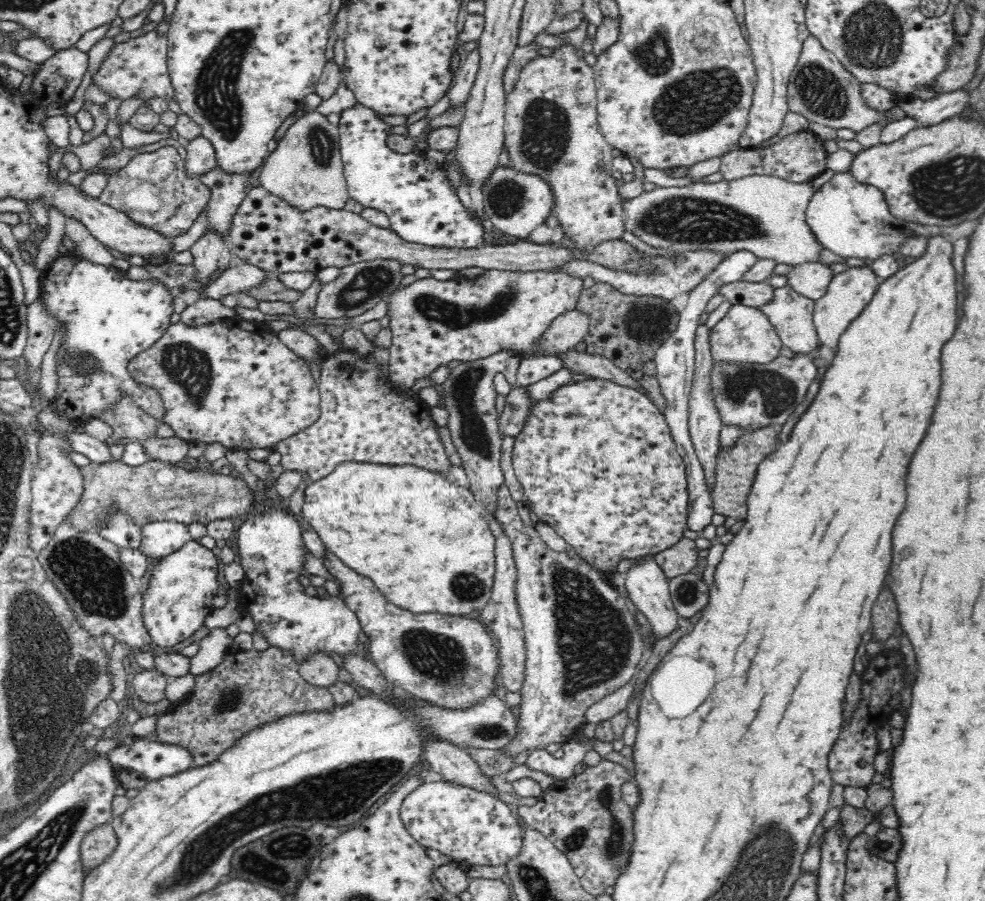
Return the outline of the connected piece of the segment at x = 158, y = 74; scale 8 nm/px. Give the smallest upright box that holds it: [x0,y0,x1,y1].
[94,30,172,102]

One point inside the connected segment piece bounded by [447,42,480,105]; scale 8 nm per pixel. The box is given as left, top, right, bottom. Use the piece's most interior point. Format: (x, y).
(465, 79)

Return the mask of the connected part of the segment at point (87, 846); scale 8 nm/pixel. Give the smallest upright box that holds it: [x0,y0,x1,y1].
[81,824,118,869]

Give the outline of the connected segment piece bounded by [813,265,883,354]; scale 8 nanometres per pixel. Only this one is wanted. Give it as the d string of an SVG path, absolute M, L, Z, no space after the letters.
M870 265L848 267L840 274L833 275L830 279L826 294L815 300L813 313L813 324L819 337L819 343L828 354L837 351L841 334L862 313L864 307L871 301L874 293L878 290L882 280L883 278L878 277Z

